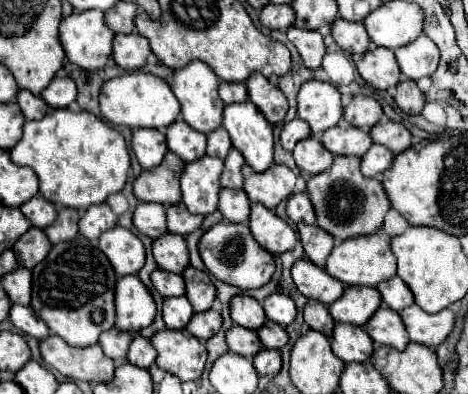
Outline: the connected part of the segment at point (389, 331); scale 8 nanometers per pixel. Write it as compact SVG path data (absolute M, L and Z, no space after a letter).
M381 306L365 324L367 334L373 338L373 342L391 346L395 350L403 350L409 342L407 330L403 330L403 320L397 312L387 310L387 306Z

